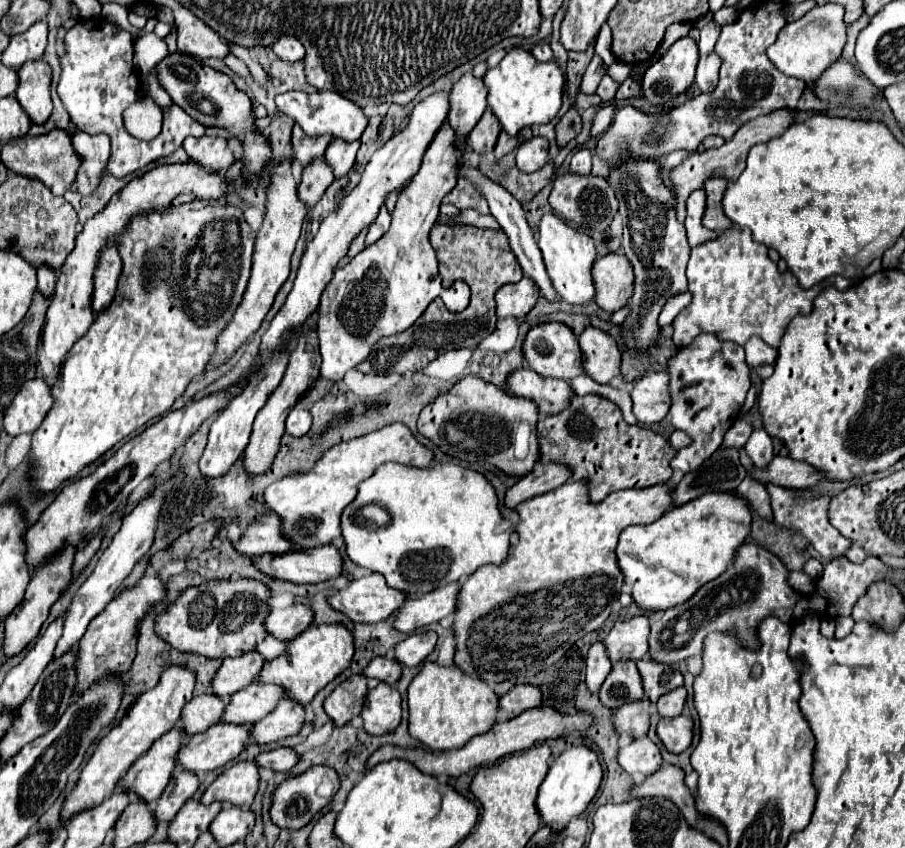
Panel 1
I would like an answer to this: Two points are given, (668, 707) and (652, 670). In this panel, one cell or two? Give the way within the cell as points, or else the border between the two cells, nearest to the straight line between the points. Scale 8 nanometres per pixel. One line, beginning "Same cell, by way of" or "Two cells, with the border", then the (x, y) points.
Two cells, with the border (655, 704), (658, 702), (658, 699), (662, 695), (665, 695), (666, 693), (673, 691), (674, 689), (678, 689), (678, 687), (684, 686)

